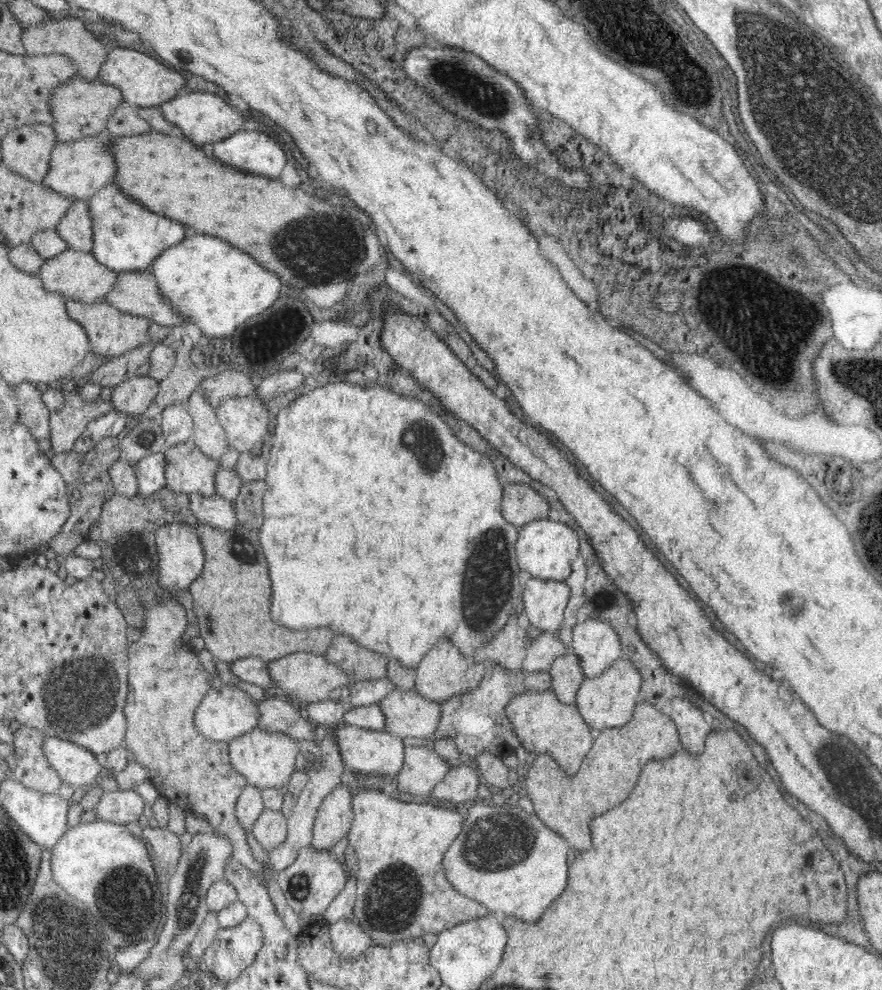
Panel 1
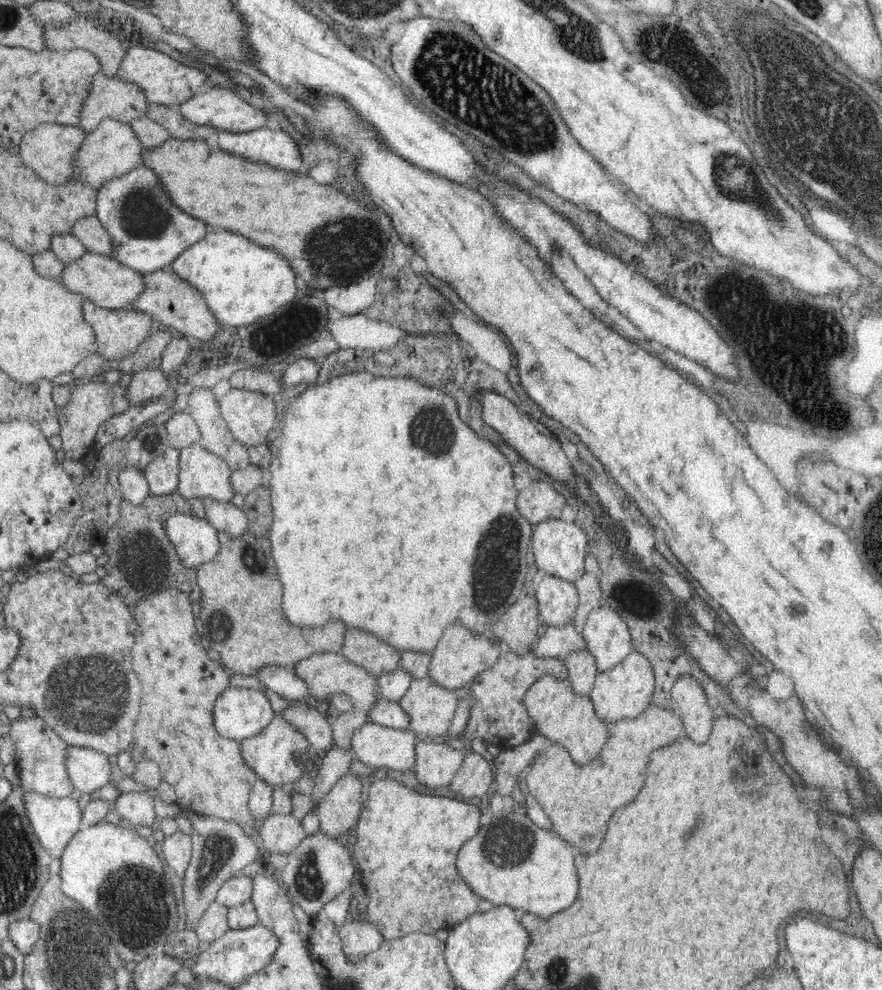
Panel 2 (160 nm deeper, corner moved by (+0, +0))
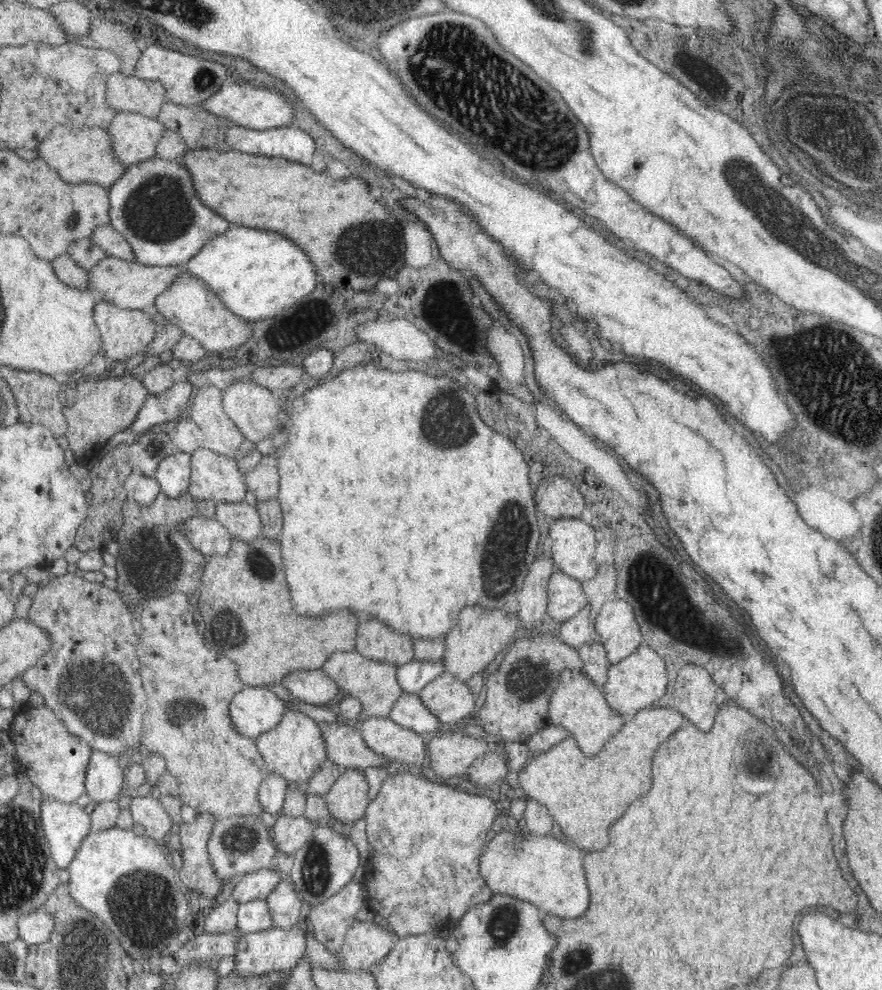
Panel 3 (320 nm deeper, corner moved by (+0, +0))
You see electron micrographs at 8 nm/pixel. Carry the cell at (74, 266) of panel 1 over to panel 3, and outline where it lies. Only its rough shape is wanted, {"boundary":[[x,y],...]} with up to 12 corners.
{"boundary":[[109,256],[88,270],[90,291],[117,307],[153,311],[187,269]]}

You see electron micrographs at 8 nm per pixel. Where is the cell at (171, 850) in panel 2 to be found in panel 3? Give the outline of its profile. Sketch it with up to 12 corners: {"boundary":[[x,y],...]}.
{"boundary":[[216,819],[178,826],[183,889],[215,900],[226,890],[208,857]]}

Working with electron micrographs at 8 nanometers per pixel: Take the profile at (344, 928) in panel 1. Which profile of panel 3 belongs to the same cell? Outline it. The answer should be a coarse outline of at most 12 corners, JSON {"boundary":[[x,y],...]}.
{"boundary":[[355,921],[340,958],[347,970],[368,970],[396,937],[374,921]]}

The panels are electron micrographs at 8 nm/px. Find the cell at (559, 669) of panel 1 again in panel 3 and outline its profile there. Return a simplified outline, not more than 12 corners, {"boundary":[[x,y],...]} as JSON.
{"boundary":[[602,642],[578,647],[582,672],[606,685],[608,661]]}

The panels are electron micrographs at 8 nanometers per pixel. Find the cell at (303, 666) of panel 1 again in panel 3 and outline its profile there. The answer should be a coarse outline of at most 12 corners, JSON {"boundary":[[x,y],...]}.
{"boundary":[[354,650],[321,670],[361,700],[358,720],[389,717],[403,689],[397,667]]}

